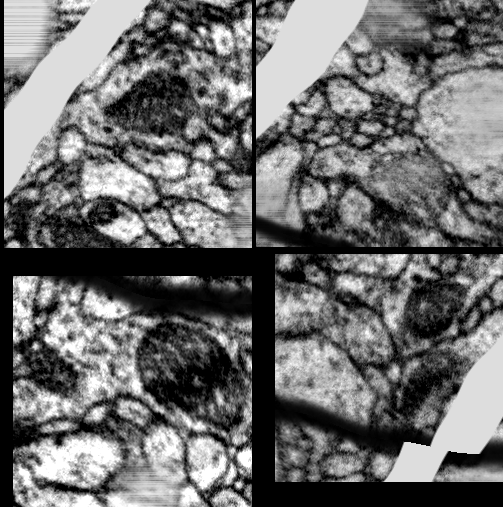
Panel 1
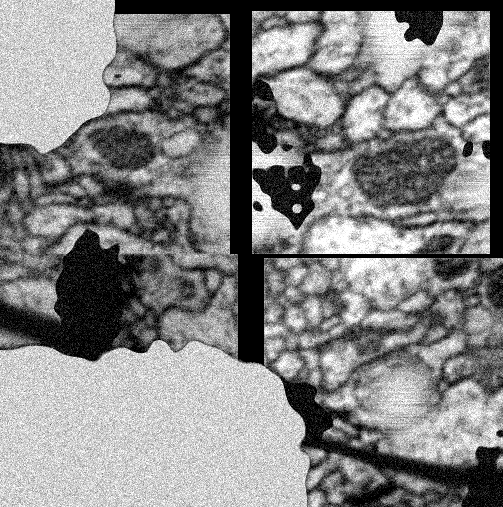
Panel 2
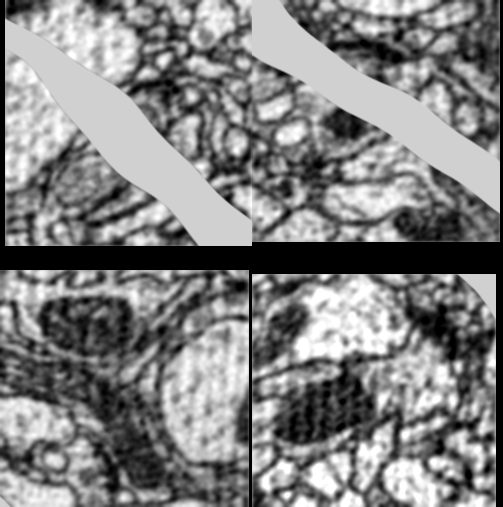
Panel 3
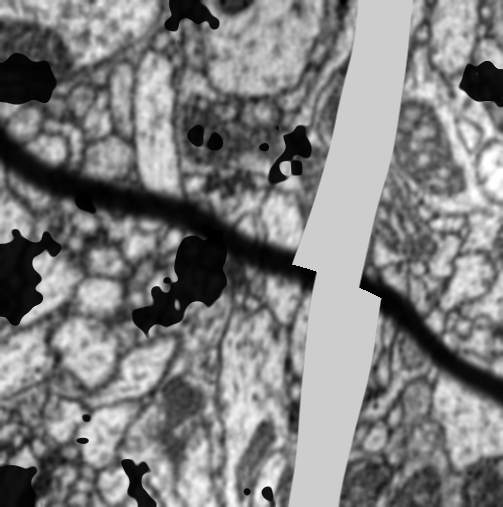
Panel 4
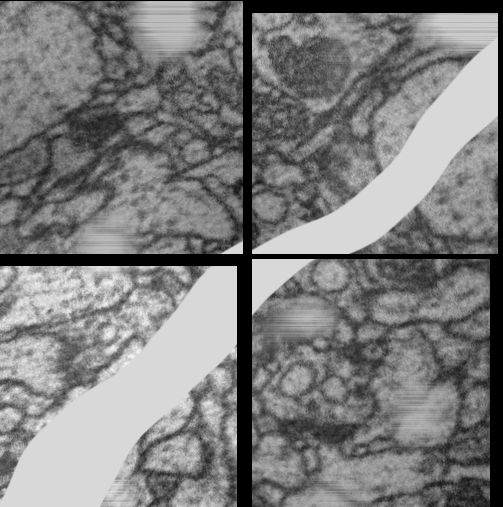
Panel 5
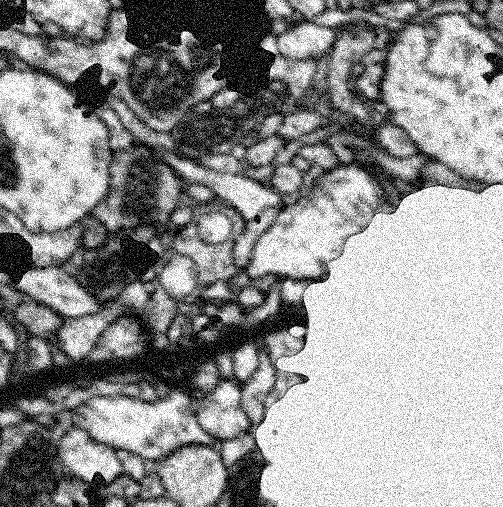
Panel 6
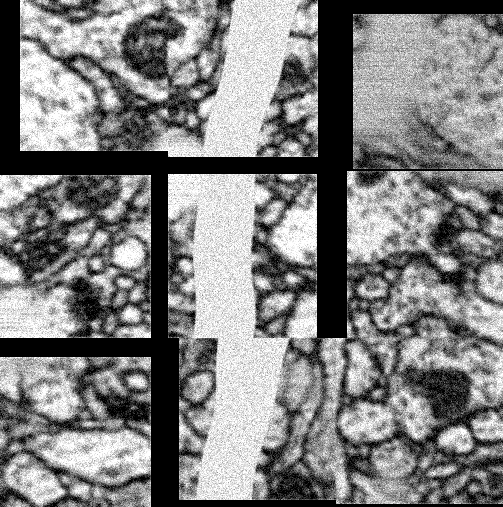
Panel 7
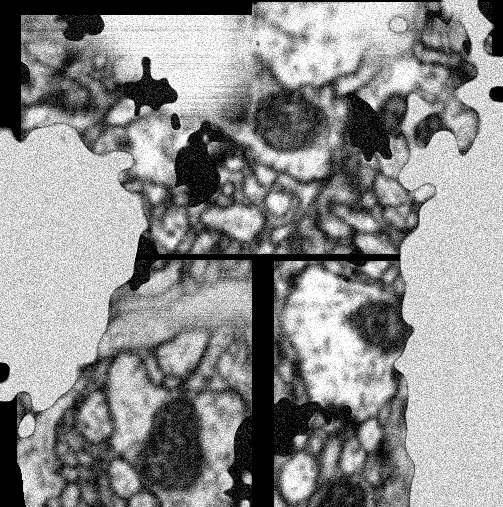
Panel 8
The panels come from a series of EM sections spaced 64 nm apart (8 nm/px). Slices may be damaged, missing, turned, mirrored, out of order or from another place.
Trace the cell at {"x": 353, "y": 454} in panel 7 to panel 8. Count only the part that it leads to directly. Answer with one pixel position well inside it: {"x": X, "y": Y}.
{"x": 99, "y": 375}

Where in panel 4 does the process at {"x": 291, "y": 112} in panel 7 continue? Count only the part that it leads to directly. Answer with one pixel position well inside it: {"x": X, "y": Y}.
{"x": 417, "y": 294}

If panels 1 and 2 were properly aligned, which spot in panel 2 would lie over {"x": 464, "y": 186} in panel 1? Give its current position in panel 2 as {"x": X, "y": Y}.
{"x": 446, "y": 389}

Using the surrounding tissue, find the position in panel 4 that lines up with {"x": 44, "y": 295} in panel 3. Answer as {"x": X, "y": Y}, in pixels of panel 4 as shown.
{"x": 469, "y": 183}

